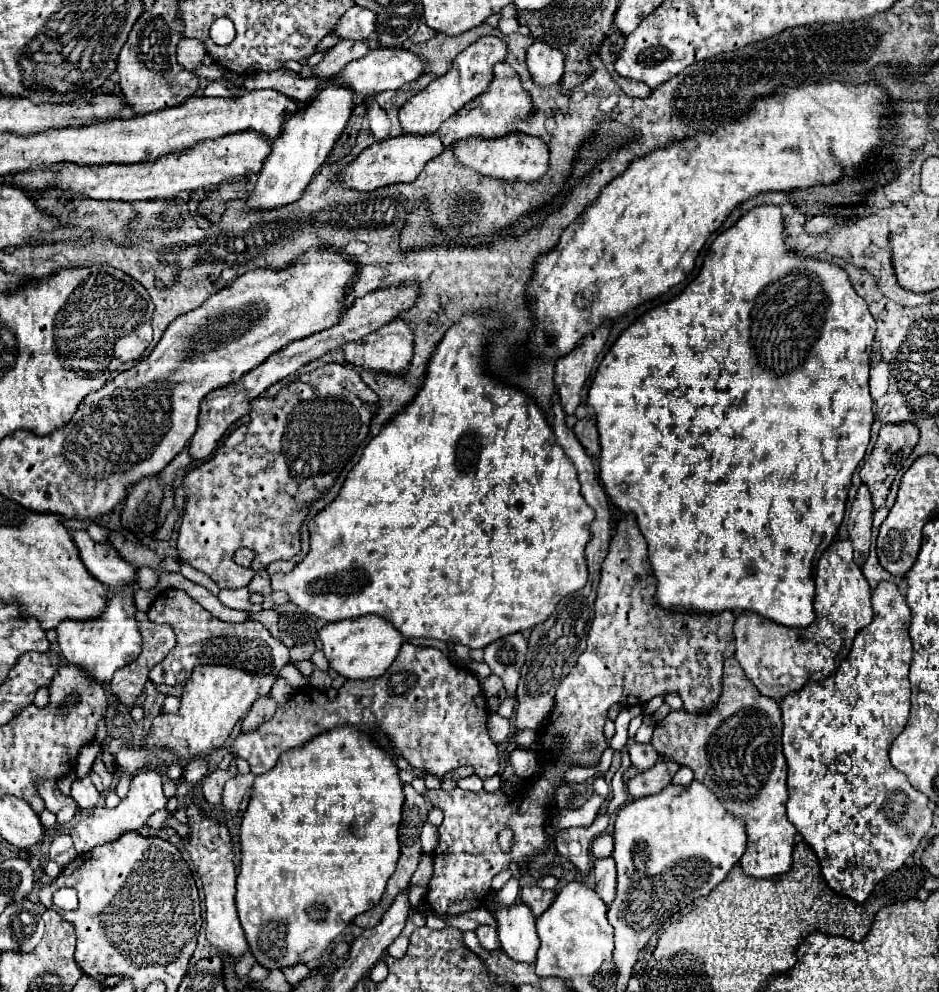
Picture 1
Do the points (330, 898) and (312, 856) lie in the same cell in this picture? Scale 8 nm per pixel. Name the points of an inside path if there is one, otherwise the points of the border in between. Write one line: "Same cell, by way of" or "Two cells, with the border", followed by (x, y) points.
Same cell, by way of (322, 884)

